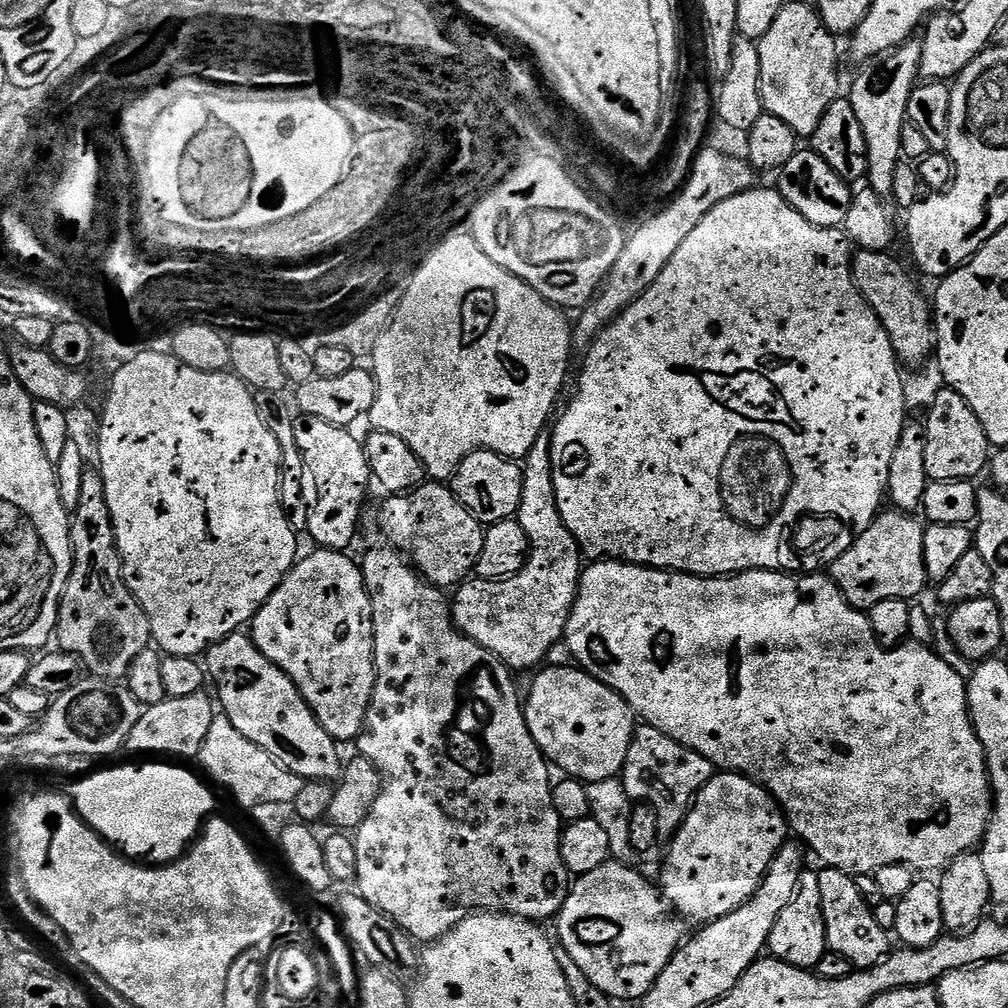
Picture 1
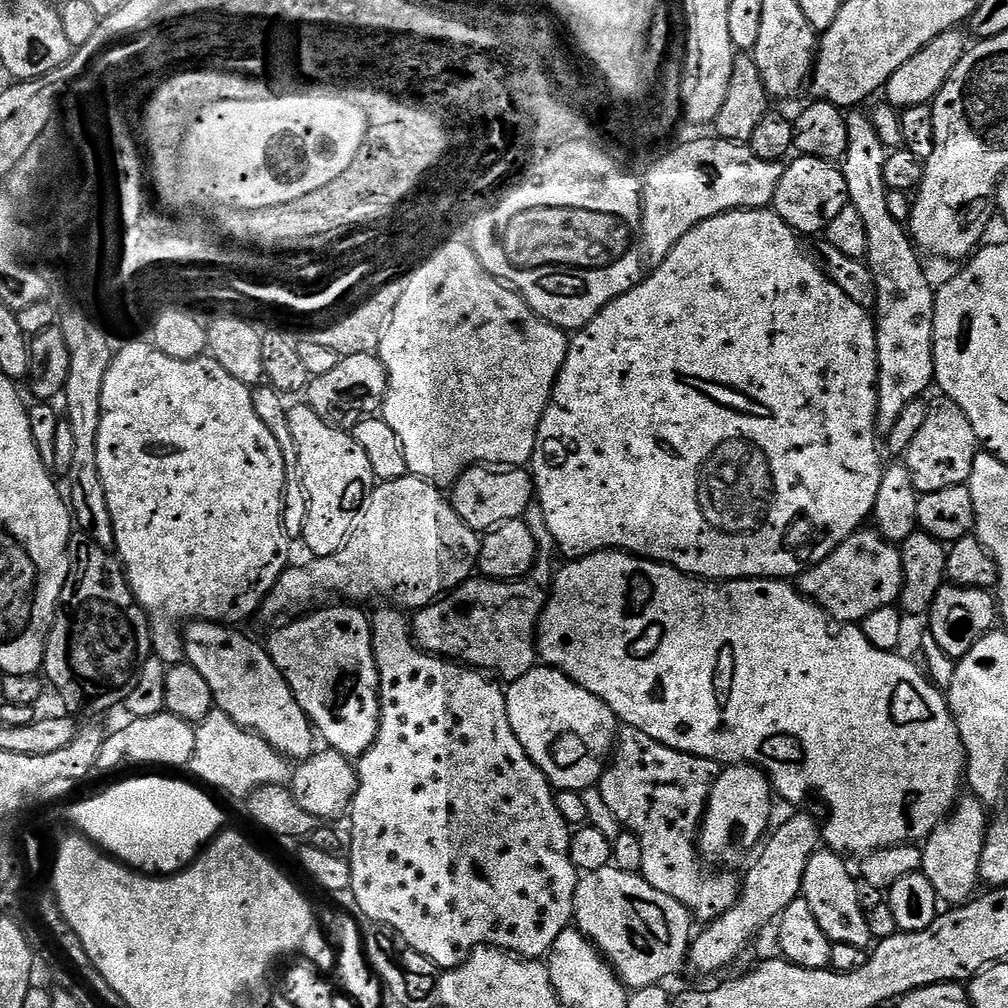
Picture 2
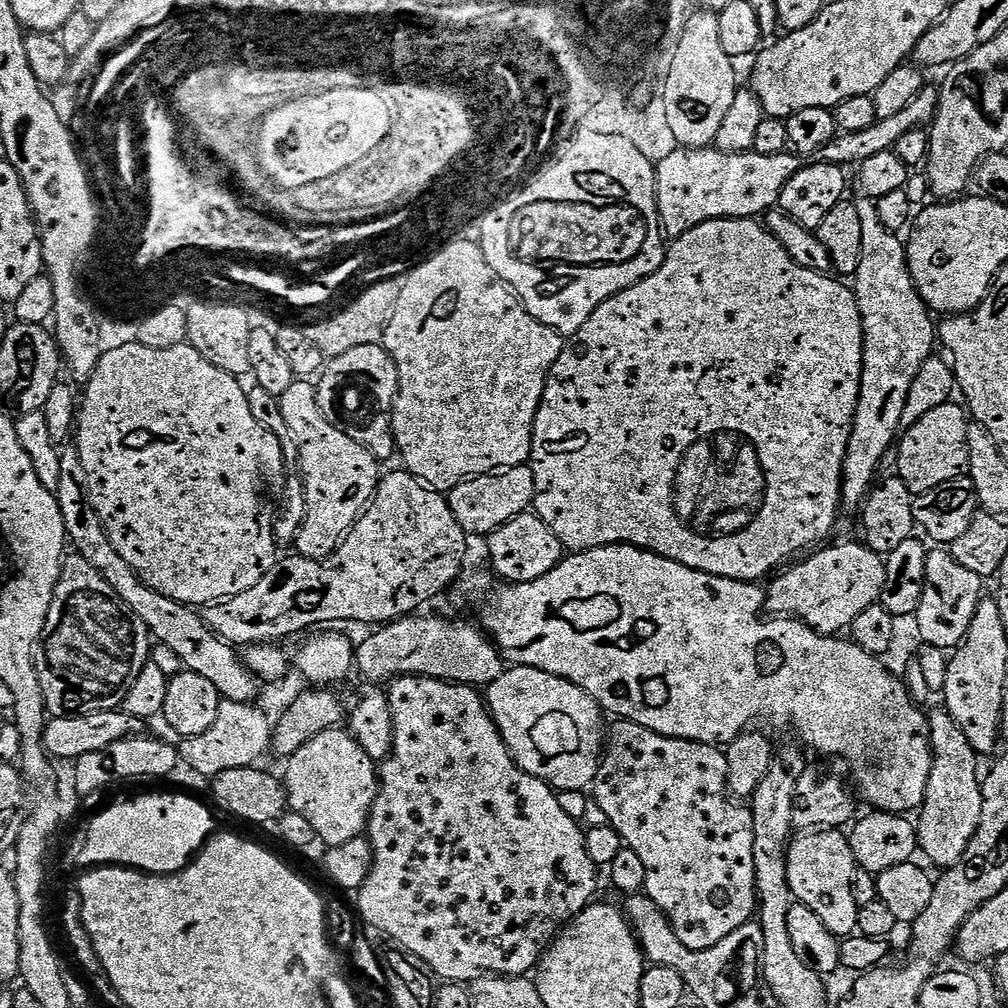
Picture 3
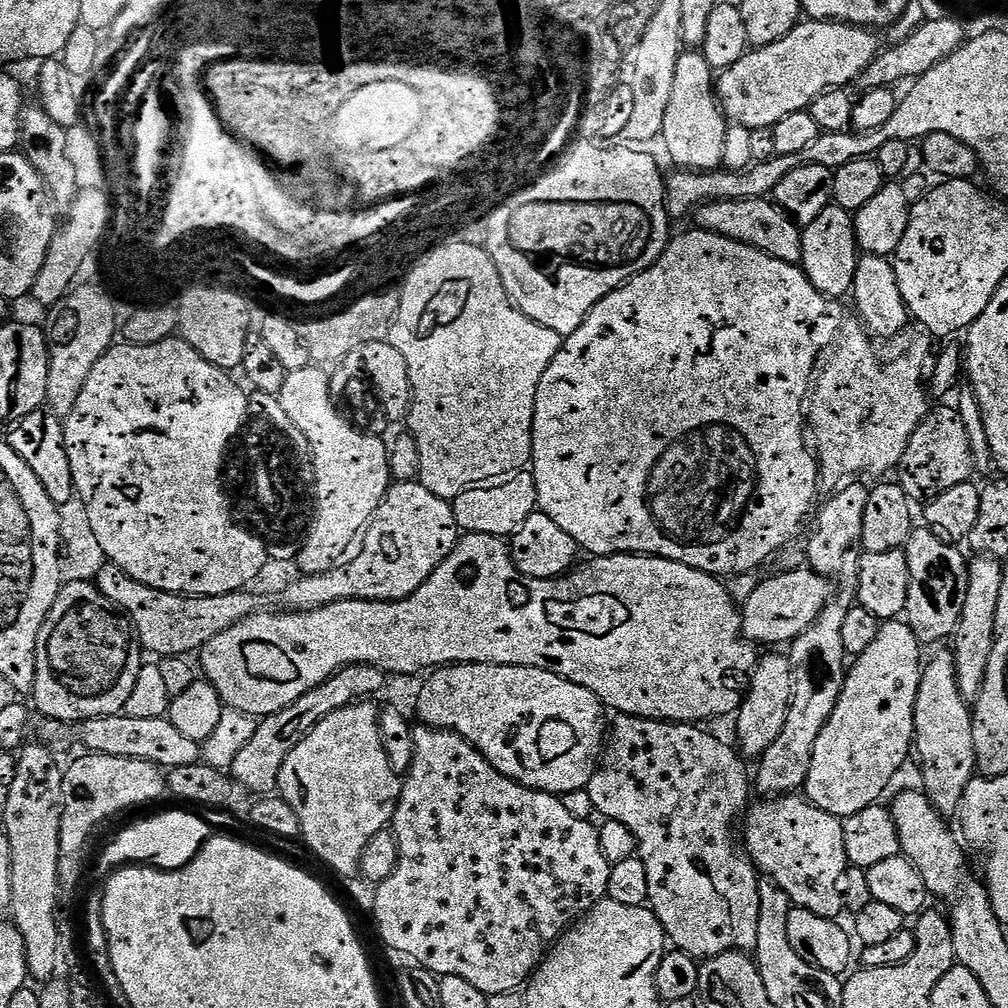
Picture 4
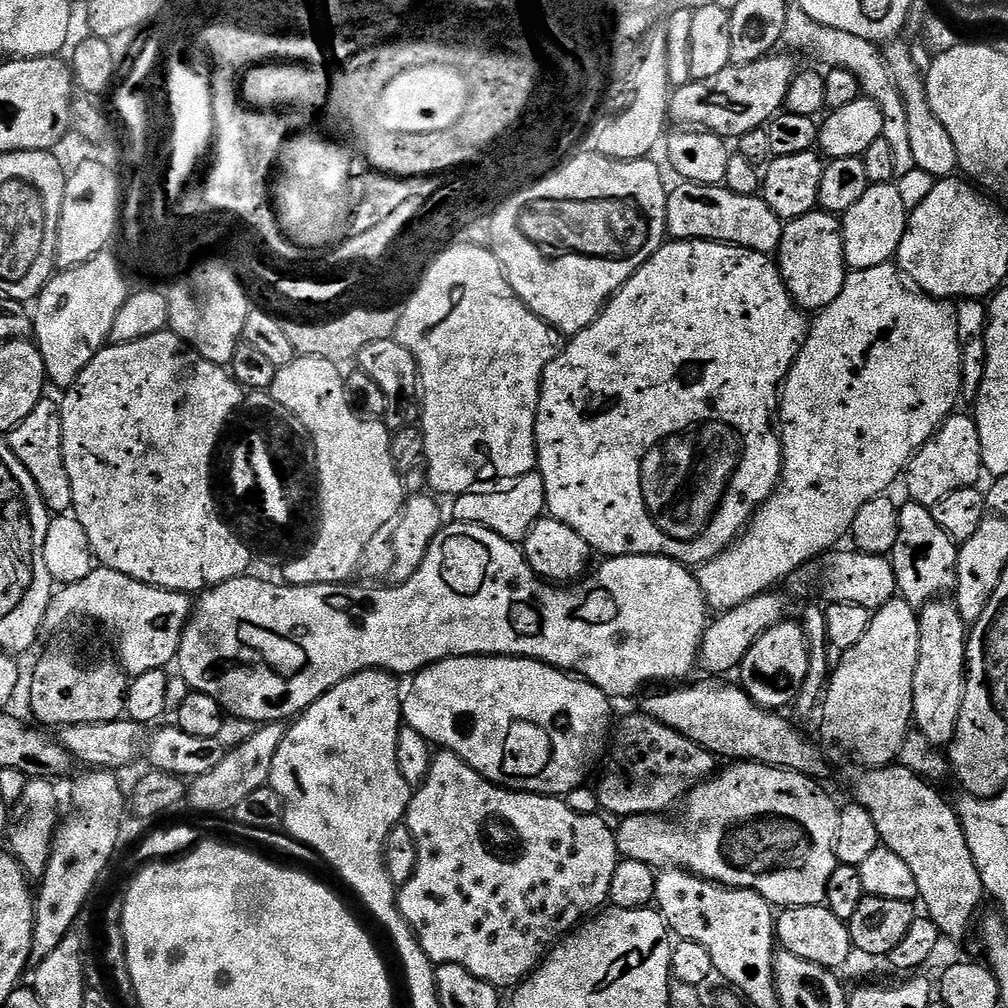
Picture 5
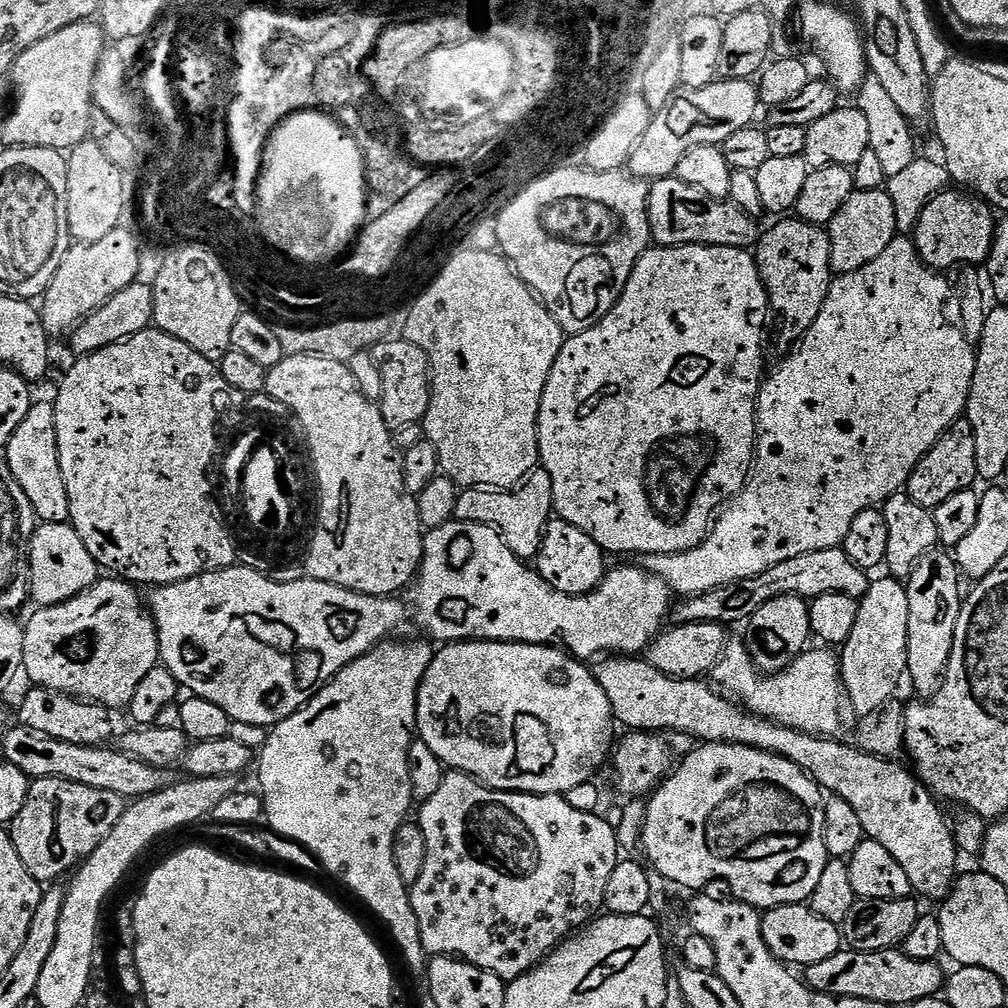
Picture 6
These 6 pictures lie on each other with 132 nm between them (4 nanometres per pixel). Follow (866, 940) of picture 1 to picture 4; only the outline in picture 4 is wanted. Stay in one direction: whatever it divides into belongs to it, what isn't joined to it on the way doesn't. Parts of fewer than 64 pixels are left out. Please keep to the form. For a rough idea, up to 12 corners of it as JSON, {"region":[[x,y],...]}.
{"region":[[760,798],[742,844],[795,907],[836,920],[850,867],[841,817]]}

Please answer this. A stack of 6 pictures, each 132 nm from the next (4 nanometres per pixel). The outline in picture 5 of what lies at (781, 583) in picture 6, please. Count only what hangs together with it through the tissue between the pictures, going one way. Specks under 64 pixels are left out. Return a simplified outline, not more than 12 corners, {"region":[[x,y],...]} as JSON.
{"region":[[833,550],[789,574],[787,595],[875,610],[897,595],[888,556]]}

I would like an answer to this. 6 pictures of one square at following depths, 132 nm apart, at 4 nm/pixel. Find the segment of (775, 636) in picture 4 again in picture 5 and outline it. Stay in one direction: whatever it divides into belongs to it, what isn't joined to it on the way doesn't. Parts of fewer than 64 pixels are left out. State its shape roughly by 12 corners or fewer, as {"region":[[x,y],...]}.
{"region":[[769,590],[721,612],[700,639],[701,669],[728,674],[785,619]]}

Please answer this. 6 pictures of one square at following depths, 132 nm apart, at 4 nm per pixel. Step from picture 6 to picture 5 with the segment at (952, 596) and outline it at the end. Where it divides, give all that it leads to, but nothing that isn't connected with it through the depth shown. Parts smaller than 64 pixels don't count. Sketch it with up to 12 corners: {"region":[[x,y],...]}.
{"region":[[955,603],[918,612],[914,724],[951,745],[969,629]]}

